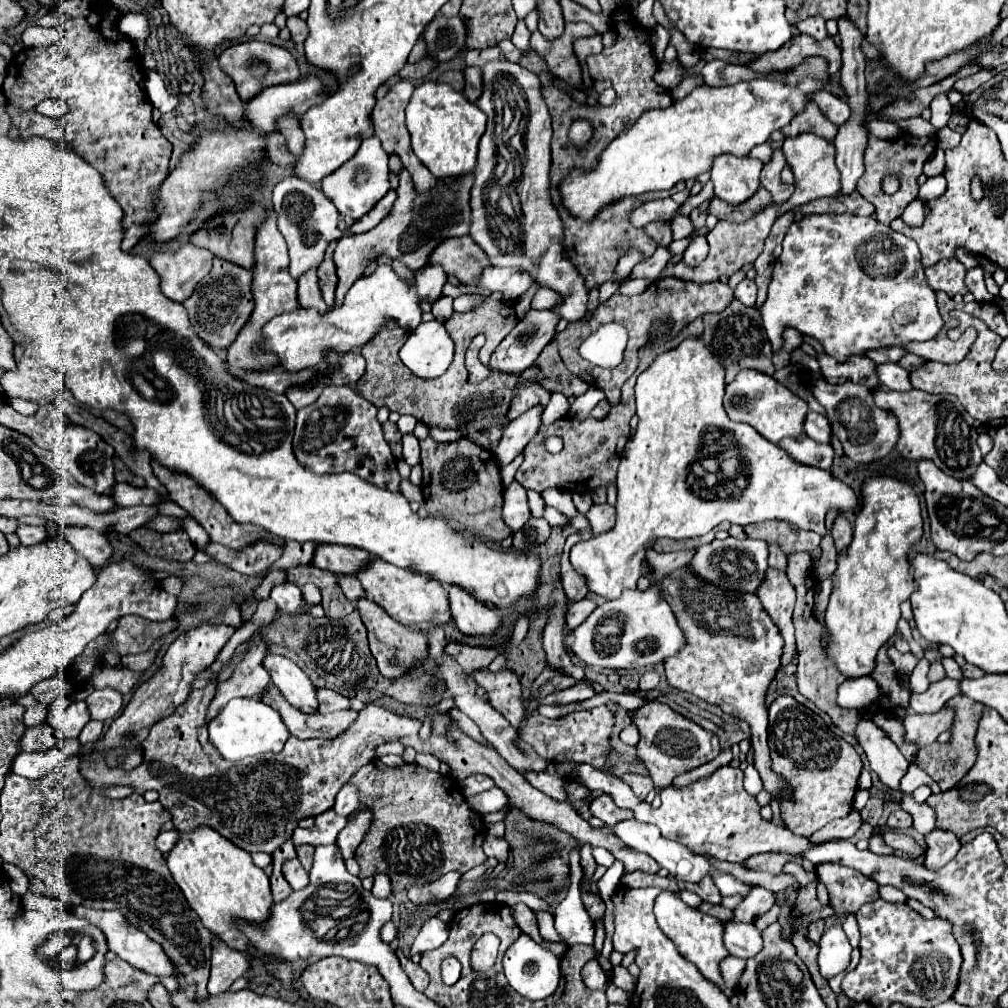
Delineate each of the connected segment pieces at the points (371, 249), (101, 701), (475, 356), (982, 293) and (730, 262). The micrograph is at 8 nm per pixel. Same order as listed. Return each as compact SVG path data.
M407 169L399 171L399 189L397 189L397 201L391 209L391 213L371 231L363 233L363 235L343 235L339 239L339 245L335 249L335 265L337 265L337 277L339 277L339 285L335 291L335 305L343 303L345 293L349 291L349 287L363 277L365 267L375 261L377 257L385 255L391 259L399 259L401 263L405 263L411 271L421 269L427 263L427 255L431 253L431 249L435 249L435 245L441 239L447 237L461 237L469 233L469 191L473 185L473 175L471 177L461 177L461 179L453 179L449 177L449 181L437 181L433 193L425 193L425 195L417 195L413 191L413 181L409 177Z
M95 689L87 699L85 699L87 707L89 707L89 715L95 721L105 721L111 719L119 713L119 709L123 707L123 697L121 693L117 693L115 689Z
M477 335L473 341L471 341L471 345L469 345L469 349L467 349L467 369L471 371L471 375L468 376L469 381L473 383L473 385L479 385L481 381L485 381L487 377L489 377L489 369L479 361L479 349L483 347L483 343L485 343L485 337L481 337L481 335Z
M981 267L967 269L965 285L967 285L967 289L975 295L977 301L991 301L991 299L993 299L993 297L987 293L987 289L985 289L985 283L983 283L983 269L981 269Z
M767 209L761 213L763 217L753 217L753 221L745 221L745 223L727 223L727 221L719 221L715 225L715 229L707 235L709 241L709 255L707 259L697 265L697 267L687 267L681 261L677 265L671 265L667 269L663 269L661 277L677 277L683 281L695 281L695 283L711 283L717 281L719 277L727 275L731 277L735 271L739 271L745 263L753 263L757 259L757 255L763 251L763 241L769 235L769 229L777 217L777 213L773 209Z

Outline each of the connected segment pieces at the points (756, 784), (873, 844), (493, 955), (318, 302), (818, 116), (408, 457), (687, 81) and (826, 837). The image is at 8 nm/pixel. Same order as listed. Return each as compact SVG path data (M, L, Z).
M747 765L747 769L745 769L745 791L749 795L757 795L761 789L763 789L763 781L761 781L757 769L753 765Z
M875 833L869 837L869 851L877 853L877 855L891 855L893 853L893 849L889 849L889 845L885 845L881 833Z
M485 933L471 949L471 967L477 973L489 971L495 965L497 959L497 949L499 949L499 941L493 933Z
M305 273L305 277L301 277L301 281L299 281L299 307L317 309L319 313L325 313L325 309L327 309L323 297L321 297L315 273Z
M809 101L805 113L799 113L787 127L783 127L783 133L787 137L795 137L799 133L815 133L827 141L833 141L835 125L819 111L815 101Z
M413 433L403 435L403 459L413 467L419 463L419 441Z
M701 75L683 77L683 79L681 79L681 83L679 83L675 89L671 89L671 97L673 97L675 101L677 101L677 99L683 99L683 97L687 97L687 95L693 91L693 87L697 87L697 85L703 85Z
M853 809L853 813L849 813L849 817L831 821L829 825L825 825L817 833L813 833L809 839L817 841L817 843L831 841L831 839L849 839L849 837L853 837L857 833L857 829L861 827L861 823L863 823L863 819L861 819L859 811Z

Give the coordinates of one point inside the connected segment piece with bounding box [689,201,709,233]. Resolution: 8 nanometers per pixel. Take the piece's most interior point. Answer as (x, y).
(698, 216)

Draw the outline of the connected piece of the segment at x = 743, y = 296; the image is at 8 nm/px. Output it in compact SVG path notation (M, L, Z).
M743 279L743 281L735 287L735 297L737 297L743 305L753 307L753 305L755 305L755 299L757 299L757 285L755 285L755 281Z

